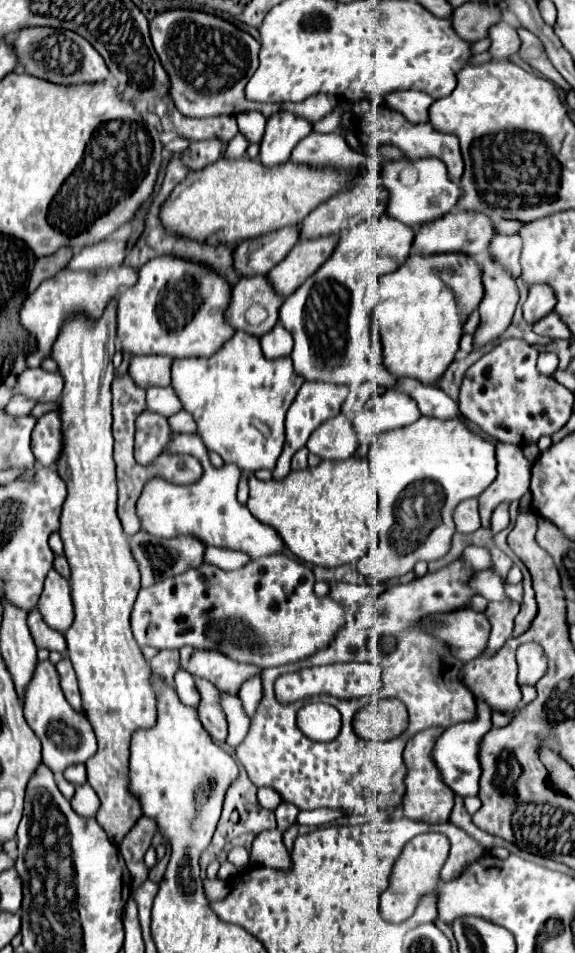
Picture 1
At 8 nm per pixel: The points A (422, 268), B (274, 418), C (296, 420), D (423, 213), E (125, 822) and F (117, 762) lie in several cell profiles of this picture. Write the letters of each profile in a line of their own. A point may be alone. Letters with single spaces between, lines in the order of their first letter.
A
B
C
D
E F

